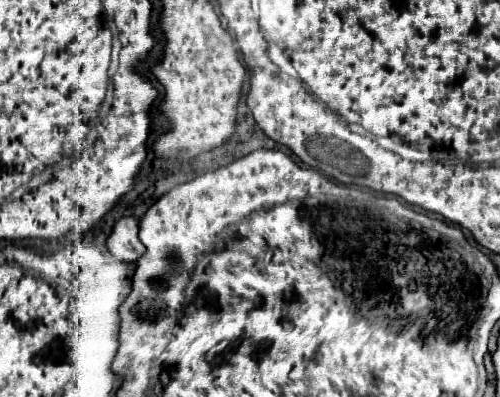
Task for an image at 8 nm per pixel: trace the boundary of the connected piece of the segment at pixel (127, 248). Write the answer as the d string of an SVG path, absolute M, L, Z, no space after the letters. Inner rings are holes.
M127 216L121 218L111 236L107 238L107 250L113 258L121 260L121 262L137 262L143 254L145 254L145 246L141 244L139 236L139 220L135 216Z

